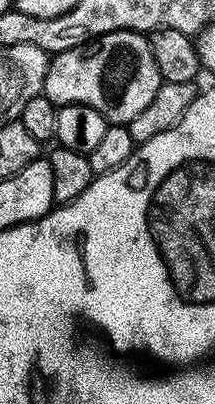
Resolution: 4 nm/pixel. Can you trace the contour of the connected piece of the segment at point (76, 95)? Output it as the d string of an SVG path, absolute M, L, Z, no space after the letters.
M115 30L112 34L100 34L74 50L62 50L54 55L47 64L42 97L48 98L57 108L81 104L101 112L108 123L131 124L134 118L142 119L150 111L160 85L157 60L153 60L148 35L137 30Z

